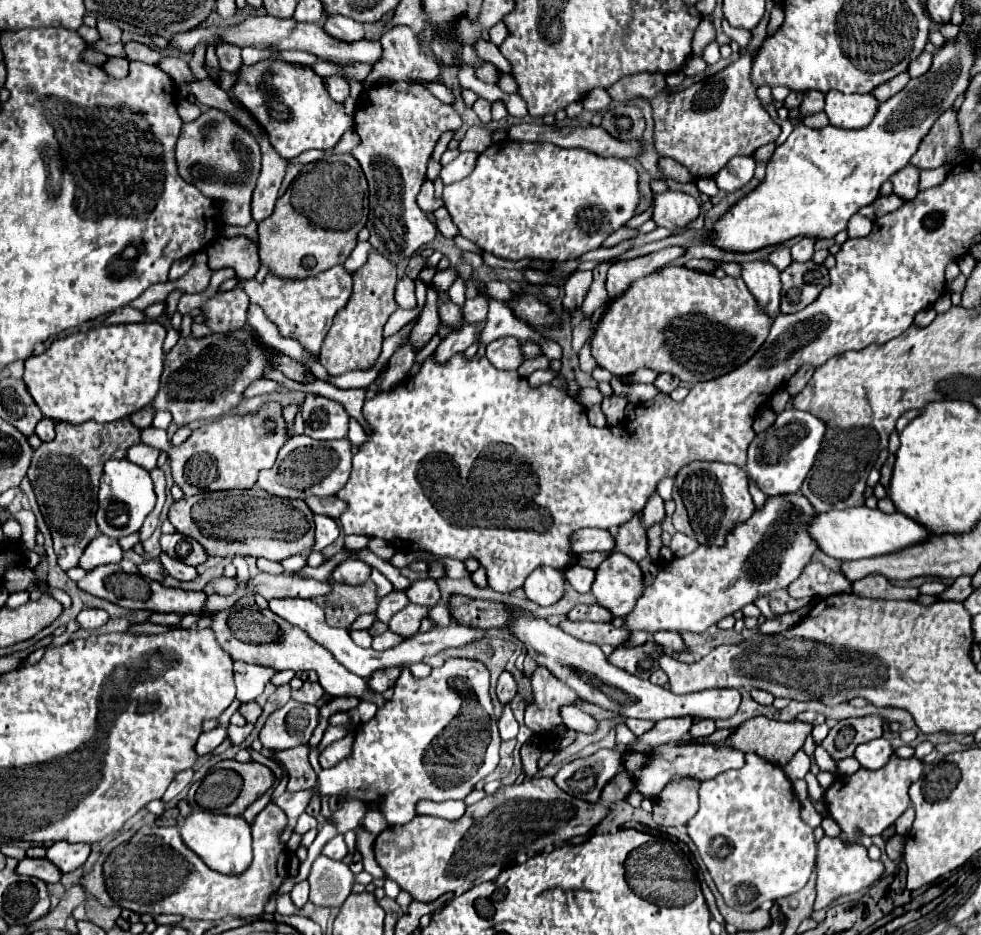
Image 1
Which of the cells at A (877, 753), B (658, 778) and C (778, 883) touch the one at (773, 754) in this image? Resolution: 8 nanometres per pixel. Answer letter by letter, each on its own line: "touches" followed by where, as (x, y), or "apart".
A: apart
B: touches (735, 748)
C: touches (765, 758)

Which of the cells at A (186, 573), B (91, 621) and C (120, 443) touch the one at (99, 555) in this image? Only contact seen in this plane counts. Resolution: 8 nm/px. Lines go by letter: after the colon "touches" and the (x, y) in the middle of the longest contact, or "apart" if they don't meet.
A: apart
B: apart
C: touches (86, 547)

